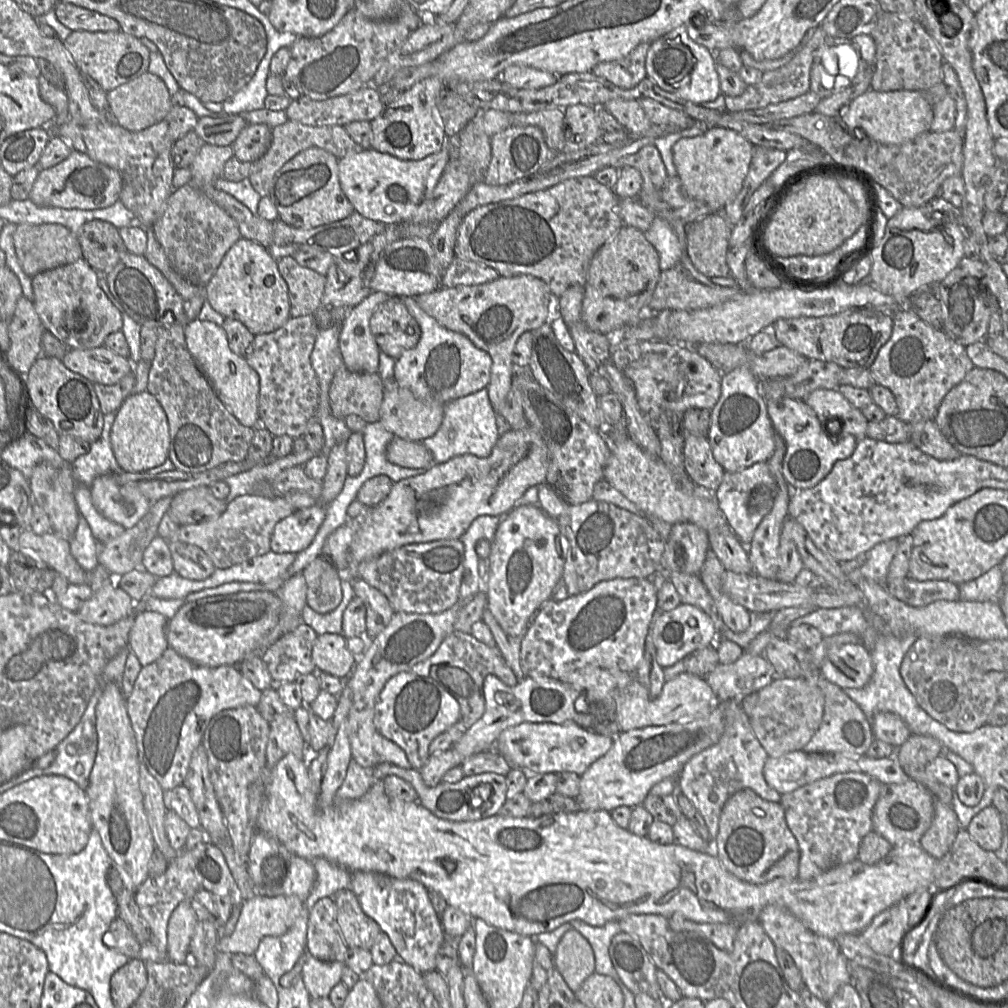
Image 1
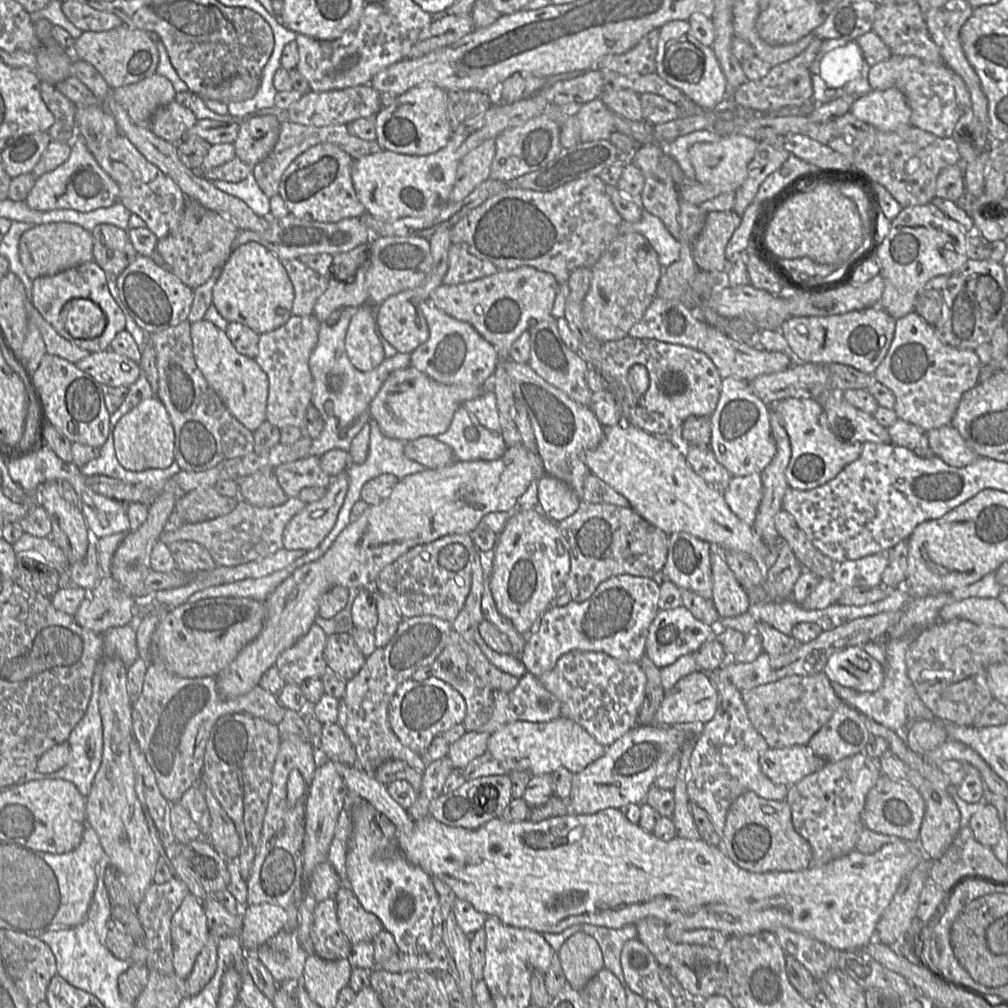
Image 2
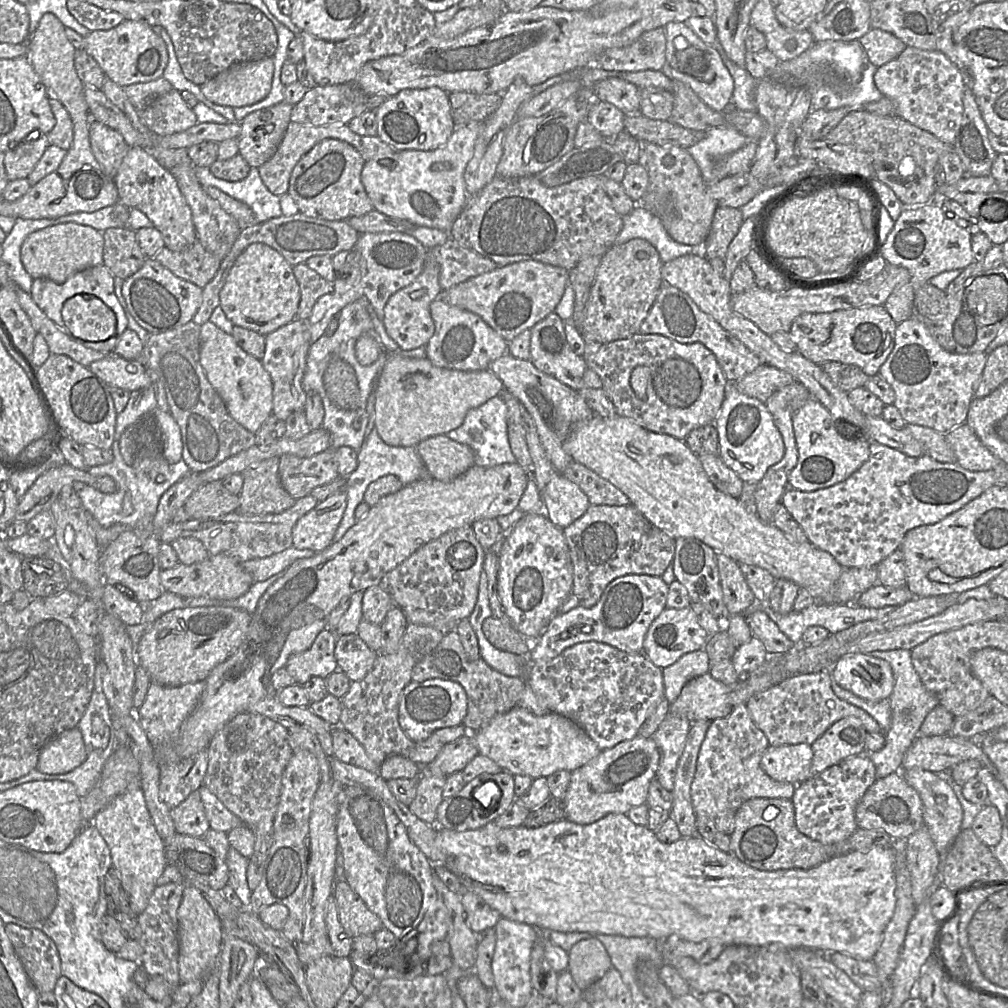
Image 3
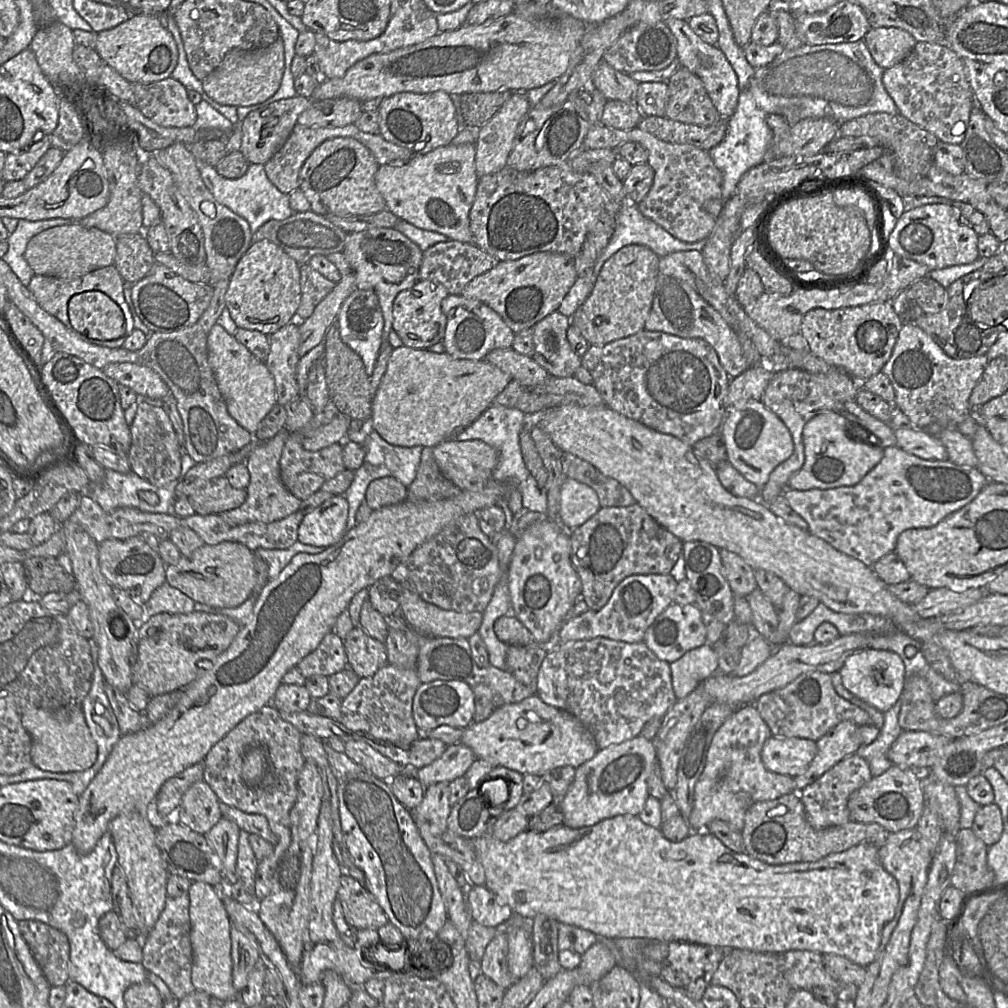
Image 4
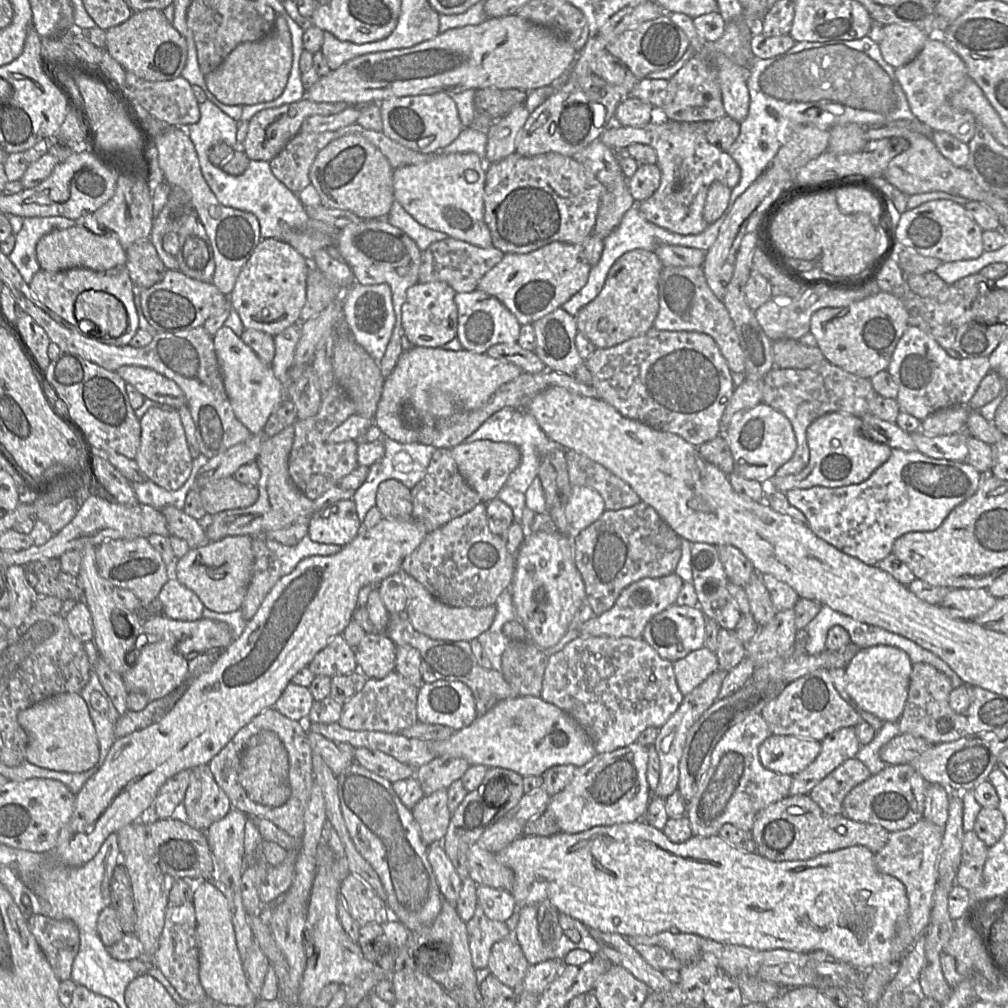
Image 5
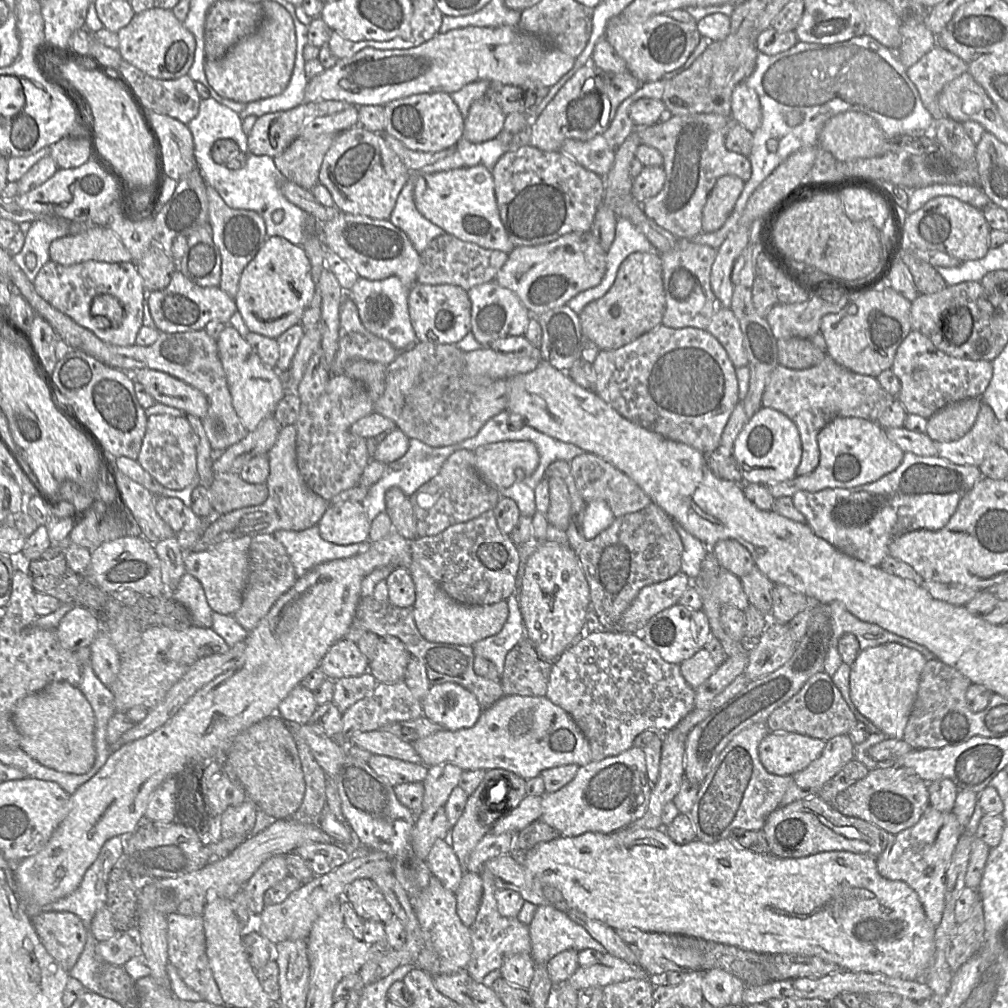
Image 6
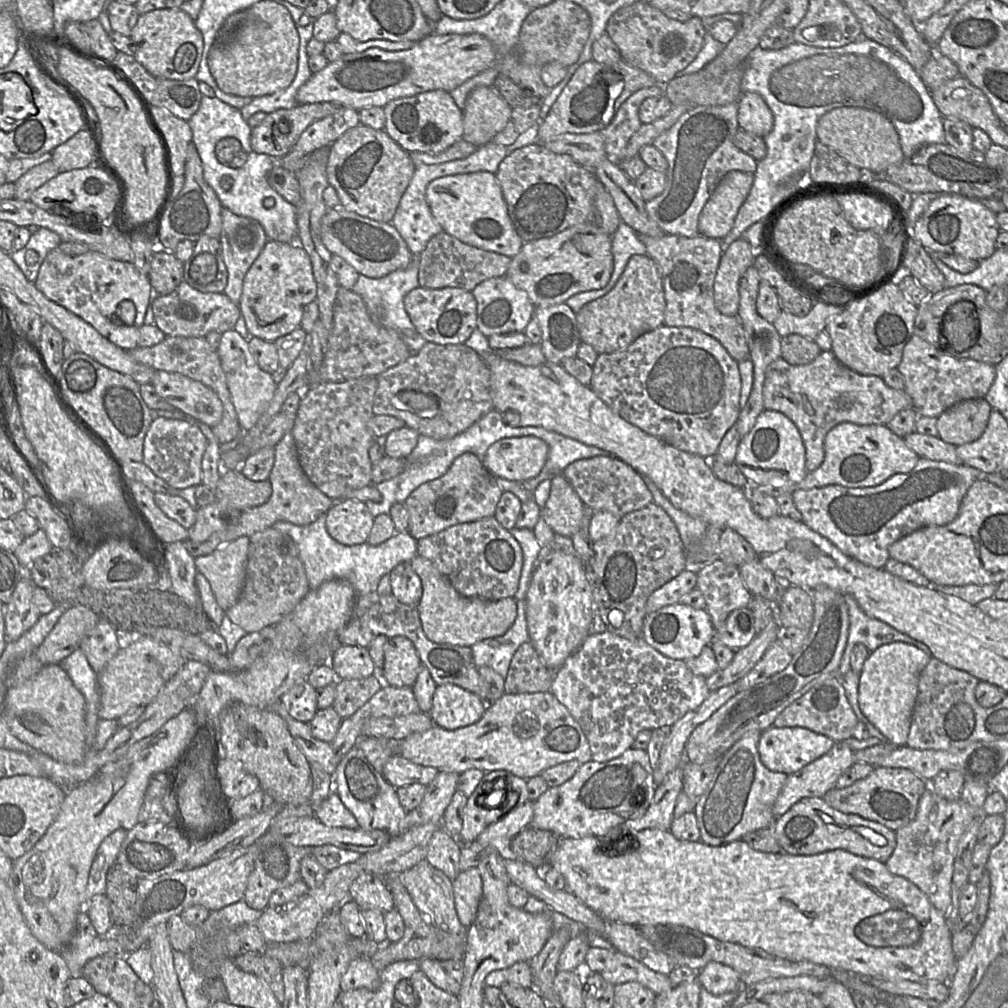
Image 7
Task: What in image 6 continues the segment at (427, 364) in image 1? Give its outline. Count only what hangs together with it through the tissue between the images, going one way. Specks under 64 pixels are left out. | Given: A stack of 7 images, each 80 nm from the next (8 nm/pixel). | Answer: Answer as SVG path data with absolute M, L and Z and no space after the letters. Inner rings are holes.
M492 280L471 288L467 294L471 301L470 332L483 347L489 346L499 338L523 336L525 334L532 316L513 291Z

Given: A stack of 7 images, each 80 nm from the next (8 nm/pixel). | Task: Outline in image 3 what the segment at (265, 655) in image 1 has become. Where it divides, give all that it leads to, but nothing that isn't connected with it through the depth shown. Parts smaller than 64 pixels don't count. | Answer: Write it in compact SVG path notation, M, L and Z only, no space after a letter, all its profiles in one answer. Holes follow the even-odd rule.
M329 629L322 630L309 649L292 655L285 664L285 669L295 680L303 685L312 677L326 679L338 669L334 655L338 636Z

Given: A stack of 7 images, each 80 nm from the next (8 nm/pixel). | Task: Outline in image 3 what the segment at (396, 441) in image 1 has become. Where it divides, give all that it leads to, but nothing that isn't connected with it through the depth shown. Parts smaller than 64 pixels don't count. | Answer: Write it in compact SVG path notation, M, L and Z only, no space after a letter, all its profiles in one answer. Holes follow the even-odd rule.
M446 435L424 439L415 449L430 477L440 481L450 481L475 465L472 448Z

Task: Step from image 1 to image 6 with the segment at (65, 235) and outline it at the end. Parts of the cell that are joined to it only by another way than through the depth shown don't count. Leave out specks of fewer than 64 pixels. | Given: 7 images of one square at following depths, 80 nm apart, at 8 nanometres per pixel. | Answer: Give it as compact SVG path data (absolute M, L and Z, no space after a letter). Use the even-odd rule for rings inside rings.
M93 226L78 234L69 234L52 241L50 260L73 265L89 260L130 262L132 256L119 236L109 227Z

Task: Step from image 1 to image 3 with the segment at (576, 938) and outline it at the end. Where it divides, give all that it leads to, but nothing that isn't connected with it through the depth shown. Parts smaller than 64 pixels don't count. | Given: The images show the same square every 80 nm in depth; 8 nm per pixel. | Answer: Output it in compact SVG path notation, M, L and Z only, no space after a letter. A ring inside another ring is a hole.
M594 938L580 940L574 944L568 951L568 957L567 971L582 991L612 967L605 947Z

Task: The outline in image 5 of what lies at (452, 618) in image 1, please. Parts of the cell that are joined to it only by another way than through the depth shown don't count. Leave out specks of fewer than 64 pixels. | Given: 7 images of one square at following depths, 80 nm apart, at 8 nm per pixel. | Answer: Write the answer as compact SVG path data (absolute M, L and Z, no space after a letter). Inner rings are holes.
M396 670L382 679L369 678L364 687L342 705L339 723L349 730L398 734L418 722L418 688L407 682Z

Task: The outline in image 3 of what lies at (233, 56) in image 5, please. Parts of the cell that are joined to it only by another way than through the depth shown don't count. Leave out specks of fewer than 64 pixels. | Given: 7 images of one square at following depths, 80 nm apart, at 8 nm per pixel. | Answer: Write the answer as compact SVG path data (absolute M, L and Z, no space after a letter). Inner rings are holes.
M273 56L232 65L200 86L205 98L232 108L249 106L270 92L274 74Z

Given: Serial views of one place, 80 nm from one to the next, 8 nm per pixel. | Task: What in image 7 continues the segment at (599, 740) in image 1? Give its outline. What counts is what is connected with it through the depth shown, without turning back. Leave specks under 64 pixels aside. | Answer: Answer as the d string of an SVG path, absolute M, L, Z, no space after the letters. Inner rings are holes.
M551 692L504 694L495 702L487 703L482 717L472 725L446 730L434 724L425 732L409 735L400 742L399 754L413 763L457 774L469 769L485 773L504 770L526 780L563 762L577 760L585 764L592 759L589 743L580 725Z

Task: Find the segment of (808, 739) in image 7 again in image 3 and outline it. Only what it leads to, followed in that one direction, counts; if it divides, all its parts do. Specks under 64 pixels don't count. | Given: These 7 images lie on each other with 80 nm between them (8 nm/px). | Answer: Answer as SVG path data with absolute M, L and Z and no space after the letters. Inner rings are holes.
M809 744L770 745L761 758L761 766L773 780L795 785L807 779L812 759Z

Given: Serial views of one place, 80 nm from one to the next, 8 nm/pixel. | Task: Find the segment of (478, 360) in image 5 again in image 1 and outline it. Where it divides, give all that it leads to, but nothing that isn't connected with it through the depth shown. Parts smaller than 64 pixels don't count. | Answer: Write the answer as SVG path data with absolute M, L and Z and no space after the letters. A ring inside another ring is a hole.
M391 379L389 385L384 387L379 420L395 437L422 442L439 429L445 404L417 399L409 389L399 386Z

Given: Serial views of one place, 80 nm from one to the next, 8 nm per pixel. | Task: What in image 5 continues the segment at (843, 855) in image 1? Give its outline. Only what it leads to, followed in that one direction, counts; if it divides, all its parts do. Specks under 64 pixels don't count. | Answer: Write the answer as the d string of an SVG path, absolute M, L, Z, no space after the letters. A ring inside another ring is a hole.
M857 757L851 758L818 783L809 797L827 814L841 815L846 795L870 777L871 773L866 765Z

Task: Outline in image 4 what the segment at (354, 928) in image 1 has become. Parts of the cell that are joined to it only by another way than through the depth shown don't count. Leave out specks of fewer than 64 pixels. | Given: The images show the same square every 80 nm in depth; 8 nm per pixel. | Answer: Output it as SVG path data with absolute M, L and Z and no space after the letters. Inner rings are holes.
M343 873L338 890L346 921L357 930L379 929L389 922L375 897L348 873Z

